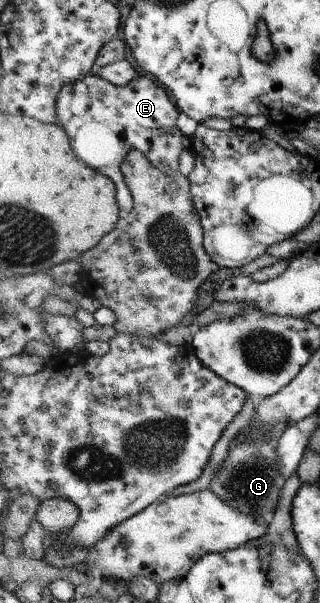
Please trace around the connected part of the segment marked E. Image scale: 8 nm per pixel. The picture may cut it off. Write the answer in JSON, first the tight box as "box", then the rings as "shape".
{"box":[58,73,185,213],"shape":[[[92,73],[84,80],[67,84],[63,88],[58,99],[58,124],[63,126],[70,134],[72,148],[87,165],[90,165],[98,172],[109,176],[118,185],[118,200],[123,213],[135,209],[135,200],[130,185],[126,182],[122,165],[126,163],[127,156],[132,151],[141,150],[148,158],[163,172],[179,171],[179,158],[185,150],[185,136],[177,124],[180,109],[178,105],[167,97],[168,91],[165,87],[159,86],[153,78],[147,76],[138,77],[128,86],[117,87],[109,80],[102,78],[100,74]]]}

